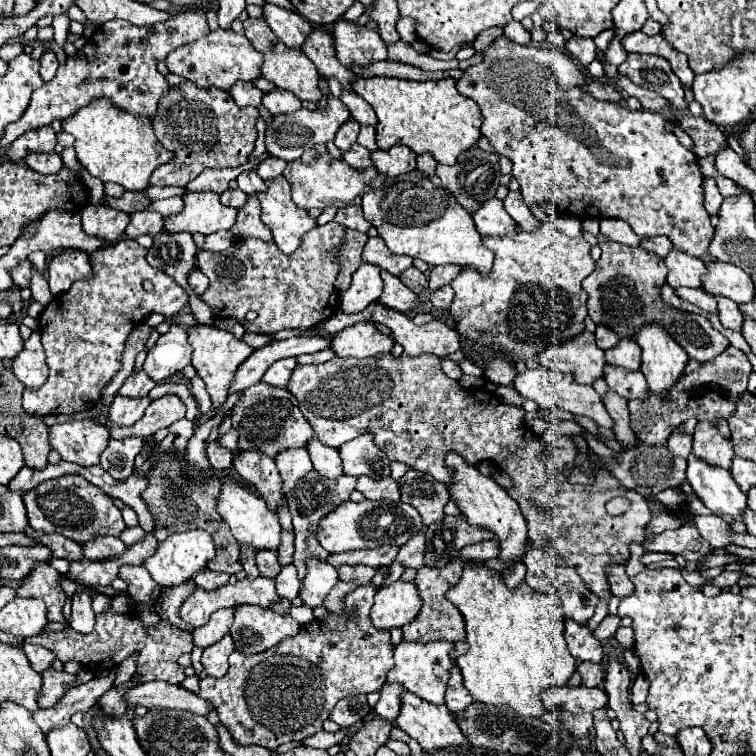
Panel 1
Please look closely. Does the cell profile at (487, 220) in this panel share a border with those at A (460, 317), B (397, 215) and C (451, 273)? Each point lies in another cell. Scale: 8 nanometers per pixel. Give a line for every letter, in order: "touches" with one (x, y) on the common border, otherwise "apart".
A: touches (501, 235)
B: touches (475, 226)
C: apart

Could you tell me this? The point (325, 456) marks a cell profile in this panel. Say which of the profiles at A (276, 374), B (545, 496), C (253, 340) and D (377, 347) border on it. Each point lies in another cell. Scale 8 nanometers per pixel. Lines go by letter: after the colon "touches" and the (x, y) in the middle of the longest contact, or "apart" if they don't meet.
A: apart
B: touches (325, 444)
C: apart
D: apart

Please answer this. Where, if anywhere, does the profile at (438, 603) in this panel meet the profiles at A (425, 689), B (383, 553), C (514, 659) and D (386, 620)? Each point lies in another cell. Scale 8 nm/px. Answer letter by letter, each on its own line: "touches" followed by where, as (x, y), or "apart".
A: touches (428, 642)
B: apart
C: touches (455, 605)
D: touches (419, 607)

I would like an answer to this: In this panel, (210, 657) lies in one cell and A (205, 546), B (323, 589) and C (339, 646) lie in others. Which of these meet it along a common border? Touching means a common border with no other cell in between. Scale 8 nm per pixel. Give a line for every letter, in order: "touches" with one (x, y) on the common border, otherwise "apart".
A: apart
B: apart
C: touches (227, 669)

